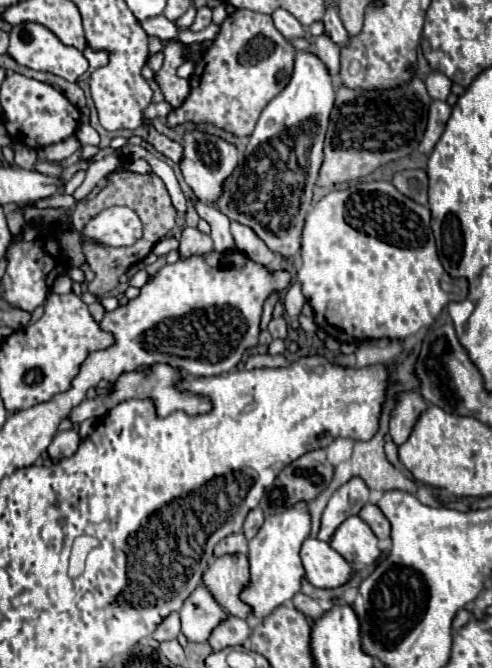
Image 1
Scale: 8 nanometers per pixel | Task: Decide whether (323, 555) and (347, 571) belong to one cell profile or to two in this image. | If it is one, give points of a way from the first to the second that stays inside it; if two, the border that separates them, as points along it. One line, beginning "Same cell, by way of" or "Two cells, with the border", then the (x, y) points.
Same cell, by way of (334, 561)

